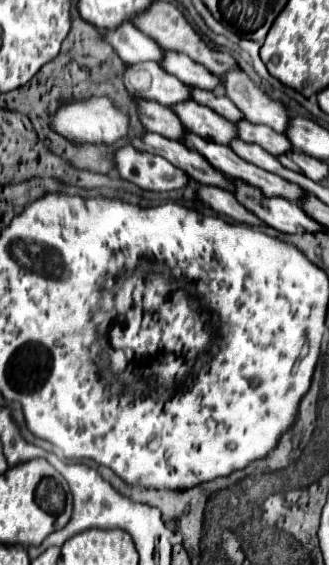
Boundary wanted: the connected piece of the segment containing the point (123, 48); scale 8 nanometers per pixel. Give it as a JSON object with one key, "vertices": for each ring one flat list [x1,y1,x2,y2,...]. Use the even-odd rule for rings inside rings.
{"vertices":[[123,24,117,30,101,30,101,32,107,38,107,42,117,50,117,54,129,64,149,60,159,62,159,58,163,56,163,48,155,40,147,38,147,34,137,30,133,24]]}

